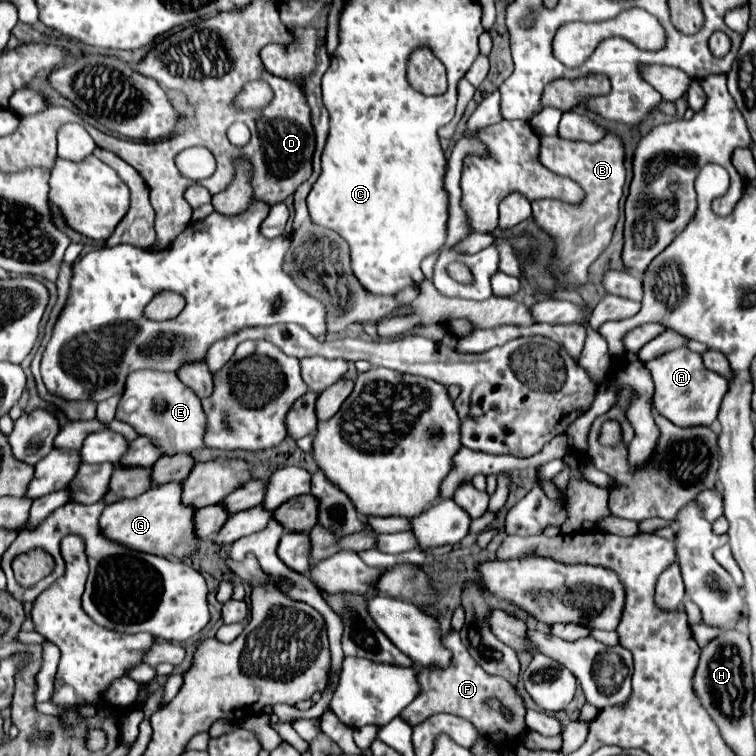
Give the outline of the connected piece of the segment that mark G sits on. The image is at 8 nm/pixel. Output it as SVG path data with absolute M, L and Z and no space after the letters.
M169 482L163 486L153 486L137 498L119 500L105 506L99 518L99 528L103 536L115 540L117 544L123 544L125 548L157 556L183 558L191 554L197 544L197 538L193 534L193 514L193 508L185 508L181 504L181 484Z

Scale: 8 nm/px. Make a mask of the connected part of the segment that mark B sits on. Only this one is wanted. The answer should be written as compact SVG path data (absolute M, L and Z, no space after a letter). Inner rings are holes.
M539 134L539 162L549 162L549 170L575 180L585 190L581 206L565 204L561 200L533 200L535 224L555 240L555 260L549 270L565 288L579 290L587 282L589 266L609 246L613 228L617 224L617 206L625 184L625 148L619 134L607 134L603 140L591 144L581 140L561 140L561 136ZM577 238L577 244L573 244Z

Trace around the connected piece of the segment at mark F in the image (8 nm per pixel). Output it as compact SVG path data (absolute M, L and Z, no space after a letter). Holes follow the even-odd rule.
M451 630L445 638L443 638L443 644L453 652L453 660L451 660L451 666L445 668L445 670L427 670L423 668L419 672L419 684L421 684L421 694L415 698L415 702L411 702L407 708L403 708L403 712L399 714L411 728L415 724L421 724L423 720L435 716L435 714L441 714L441 712L447 712L447 714L455 714L455 716L461 716L469 722L475 724L475 728L479 730L479 734L483 736L491 736L495 732L501 732L505 734L505 740L509 742L511 736L519 738L525 730L527 730L527 724L525 724L525 704L521 700L521 696L517 694L515 686L509 684L507 680L503 680L503 676L491 676L487 674L467 652L467 648L463 646L461 638L459 638L459 632ZM487 700L499 700L509 712L511 712L511 718L505 718L503 712L499 710L493 710Z

